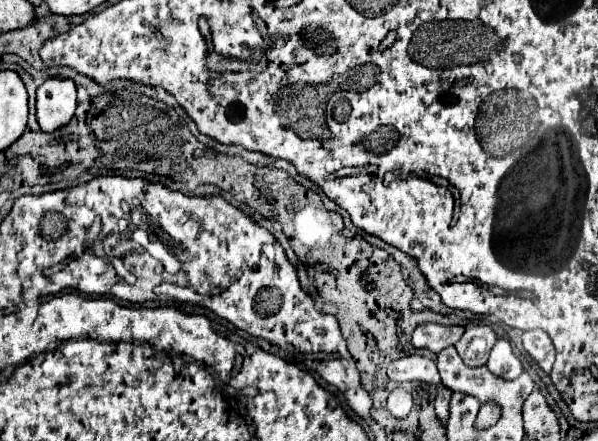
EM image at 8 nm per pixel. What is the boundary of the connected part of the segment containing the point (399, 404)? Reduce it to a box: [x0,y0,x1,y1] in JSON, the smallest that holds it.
[387,389,413,417]

